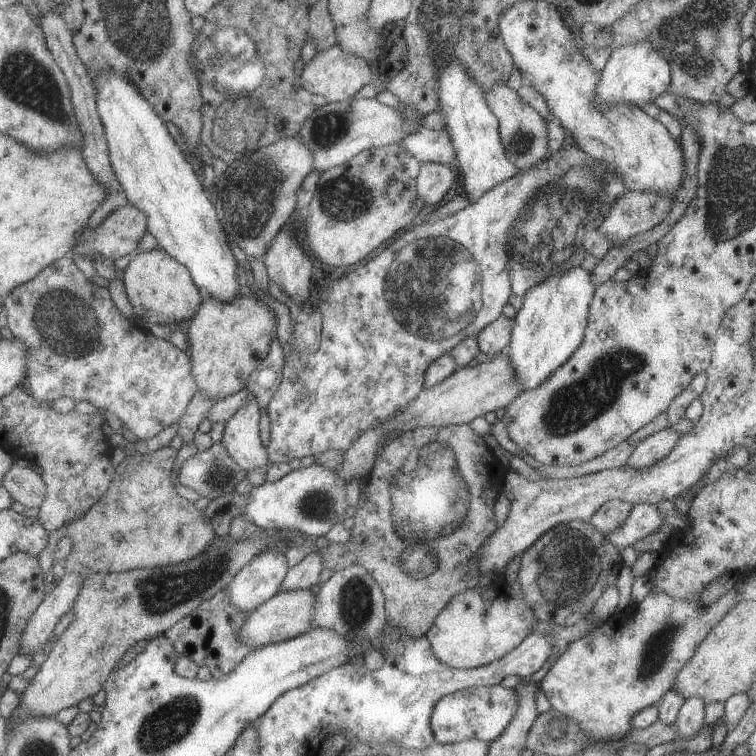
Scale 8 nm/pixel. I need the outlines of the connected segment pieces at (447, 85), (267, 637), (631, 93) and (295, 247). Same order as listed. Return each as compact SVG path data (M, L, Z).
M459 61L441 66L437 75L436 95L438 96L438 114L449 133L451 144L455 149L456 159L463 174L464 194L469 203L481 198L490 188L517 174L517 167L506 157L498 131L498 122L484 99L483 89L472 79L460 65Z
M309 589L279 591L269 600L260 604L246 616L238 630L238 637L248 645L262 647L272 645L297 635L309 632L312 628L316 598Z
M648 40L621 45L612 49L600 70L596 86L598 103L631 103L651 101L670 84L670 66L664 56Z
M289 223L269 241L261 260L268 279L301 306L308 296L307 286L312 281L313 271L311 260L297 243Z

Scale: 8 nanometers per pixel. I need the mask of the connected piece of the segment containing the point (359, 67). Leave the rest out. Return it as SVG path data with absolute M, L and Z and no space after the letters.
M335 42L329 48L316 52L302 68L300 86L309 94L322 96L328 102L341 102L351 99L362 86L369 83L372 74L368 62L360 56L346 53Z

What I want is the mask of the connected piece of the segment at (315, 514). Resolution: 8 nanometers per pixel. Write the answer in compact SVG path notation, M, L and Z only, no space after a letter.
M312 463L307 467L300 466L288 472L276 481L265 481L262 485L249 491L245 515L259 528L272 531L302 532L307 537L324 536L335 524L345 525L351 506L345 499L346 480L333 469Z

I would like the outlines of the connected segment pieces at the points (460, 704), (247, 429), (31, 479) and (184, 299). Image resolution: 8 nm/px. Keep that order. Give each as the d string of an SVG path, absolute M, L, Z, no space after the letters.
M501 685L490 687L466 687L442 696L433 705L429 726L436 743L458 743L462 740L479 739L490 743L495 740L515 716L518 696L516 690Z
M250 394L246 403L224 422L219 442L245 472L263 466L268 460L266 448L259 439L259 412L256 400Z
M18 466L9 467L2 476L4 489L10 494L12 500L19 502L26 509L39 508L44 501L46 488L40 473L33 469Z
M161 248L132 255L121 275L126 298L134 314L147 325L190 321L202 301L187 268Z

